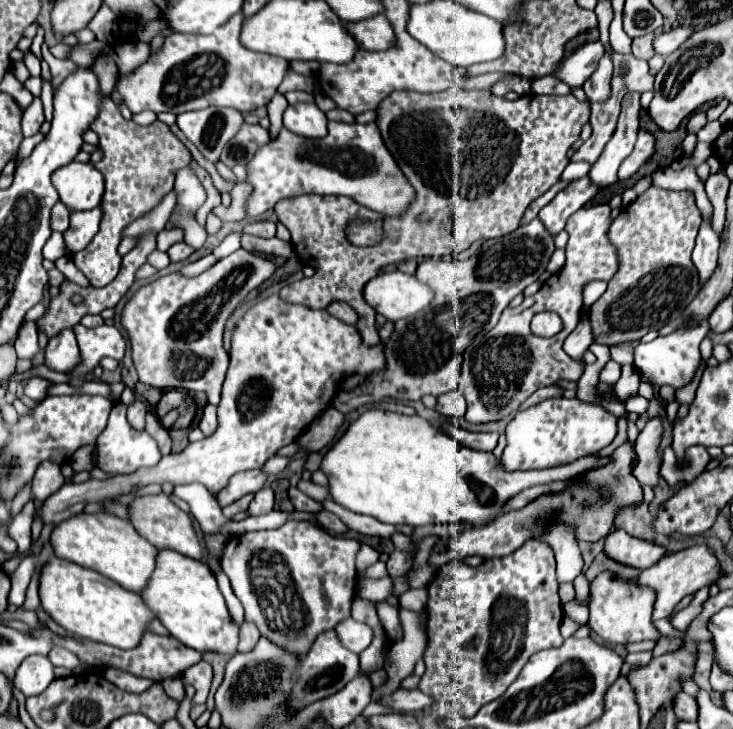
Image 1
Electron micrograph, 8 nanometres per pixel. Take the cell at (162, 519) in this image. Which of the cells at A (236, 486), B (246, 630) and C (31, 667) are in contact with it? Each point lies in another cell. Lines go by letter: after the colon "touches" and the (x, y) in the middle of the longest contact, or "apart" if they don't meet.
A: apart
B: apart
C: apart

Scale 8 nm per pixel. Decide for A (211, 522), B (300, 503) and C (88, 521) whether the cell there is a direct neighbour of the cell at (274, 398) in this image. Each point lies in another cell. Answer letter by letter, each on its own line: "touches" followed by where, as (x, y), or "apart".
A: touches (197, 483)
B: apart
C: touches (69, 517)

